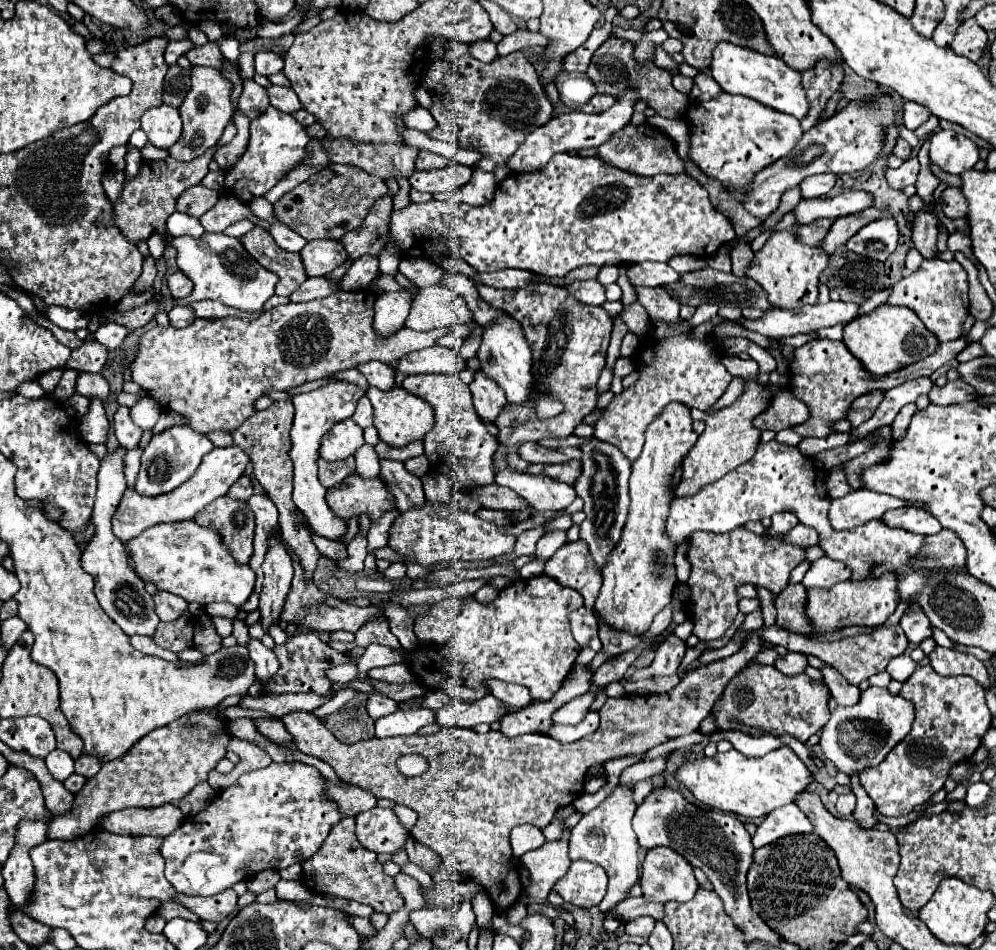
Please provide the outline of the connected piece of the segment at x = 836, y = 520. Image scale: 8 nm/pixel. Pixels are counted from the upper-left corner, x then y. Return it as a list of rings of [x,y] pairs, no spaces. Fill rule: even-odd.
[[[862,488],[862,490],[852,490],[842,498],[832,499],[828,516],[835,530],[844,530],[868,522],[872,518],[880,518],[886,510],[900,508],[906,504],[908,502],[898,500],[890,494],[880,494]]]

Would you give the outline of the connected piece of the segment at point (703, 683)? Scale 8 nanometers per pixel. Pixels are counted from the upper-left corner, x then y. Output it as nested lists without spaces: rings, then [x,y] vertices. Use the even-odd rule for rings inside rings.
[[[748,634],[736,654],[688,670],[670,692],[608,698],[598,710],[598,730],[572,744],[560,744],[538,732],[508,738],[502,732],[478,734],[472,728],[460,726],[442,728],[430,736],[414,734],[342,744],[310,712],[290,712],[282,716],[282,722],[292,734],[296,748],[328,762],[340,780],[368,788],[376,798],[394,800],[418,814],[410,836],[430,846],[442,858],[442,866],[432,874],[434,890],[424,892],[430,908],[444,906],[456,910],[464,898],[470,898],[456,894],[458,880],[468,876],[484,886],[496,908],[504,912],[518,902],[522,892],[518,870],[510,866],[512,828],[520,824],[534,824],[540,830],[546,828],[558,808],[572,804],[582,794],[590,766],[604,764],[612,758],[638,756],[672,738],[696,732],[714,702],[720,700],[728,680],[762,652],[762,644],[760,634]],[[410,752],[422,754],[428,760],[430,770],[426,774],[406,778],[398,772],[396,758]]]

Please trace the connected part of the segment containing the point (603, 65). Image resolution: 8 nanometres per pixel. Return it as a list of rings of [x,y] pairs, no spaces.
[[[610,36],[592,56],[592,62],[588,66],[590,80],[594,82],[596,90],[600,94],[610,94],[610,96],[622,96],[626,90],[638,92],[638,98],[648,104],[658,116],[664,118],[682,118],[686,108],[688,108],[688,96],[678,92],[672,86],[672,74],[658,68],[652,60],[650,62],[638,62],[634,58],[634,44],[628,40],[622,40],[618,36]]]

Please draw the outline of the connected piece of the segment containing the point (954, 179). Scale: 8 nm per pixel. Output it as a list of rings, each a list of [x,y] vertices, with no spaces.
[[[930,162],[930,170],[934,170],[938,176],[940,176],[940,182],[944,182],[944,184],[948,184],[948,186],[960,186],[960,178],[958,176],[950,176],[948,172],[942,172],[940,168],[938,168],[938,164],[934,164],[934,162]]]

